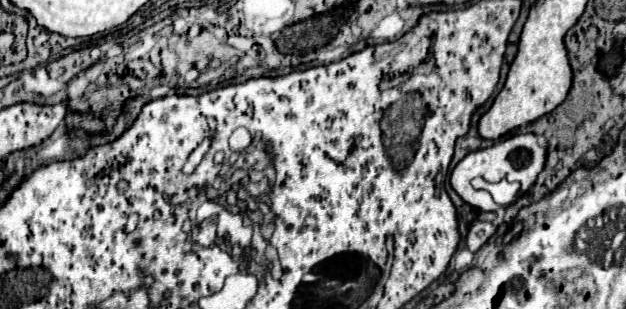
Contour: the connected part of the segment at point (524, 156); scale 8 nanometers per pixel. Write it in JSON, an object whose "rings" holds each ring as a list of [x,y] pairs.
{"rings":[[[516,133],[516,135],[500,139],[492,147],[476,149],[476,151],[468,153],[454,167],[454,171],[450,175],[450,185],[468,205],[480,209],[478,191],[474,191],[474,187],[472,187],[472,179],[474,177],[484,177],[486,181],[500,181],[500,179],[518,181],[520,183],[520,191],[524,193],[524,191],[528,191],[532,187],[536,175],[544,167],[544,157],[546,157],[546,149],[544,149],[544,145],[540,145],[540,139],[534,133]]]}

